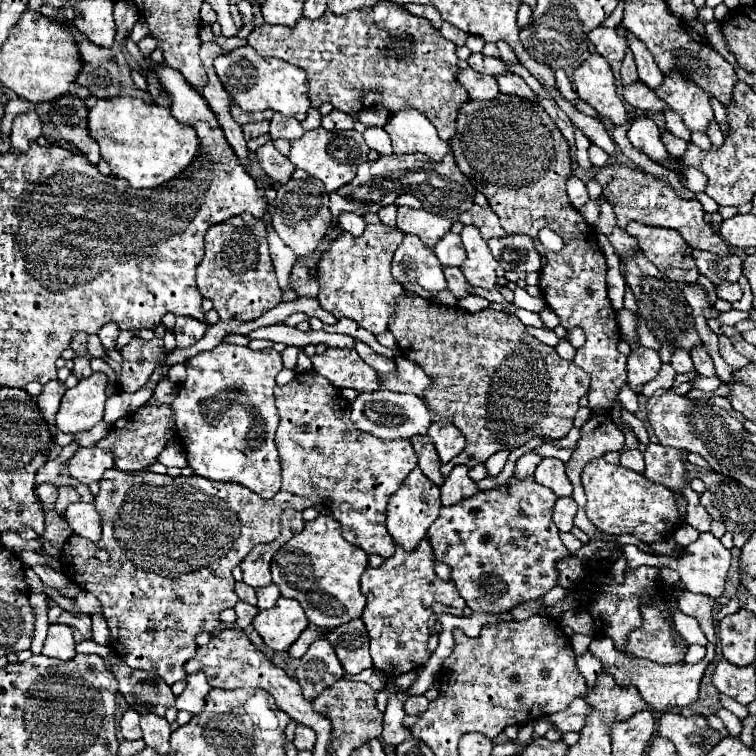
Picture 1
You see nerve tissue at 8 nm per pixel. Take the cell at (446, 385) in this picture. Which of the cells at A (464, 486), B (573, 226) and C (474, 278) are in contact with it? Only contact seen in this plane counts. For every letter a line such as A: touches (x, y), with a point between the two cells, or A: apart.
A: touches (463, 464)
B: touches (586, 373)
C: apart

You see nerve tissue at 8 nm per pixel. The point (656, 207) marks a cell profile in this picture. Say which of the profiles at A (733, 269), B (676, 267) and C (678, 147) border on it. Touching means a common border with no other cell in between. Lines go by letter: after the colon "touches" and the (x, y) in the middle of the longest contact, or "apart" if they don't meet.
A: touches (701, 249)
B: touches (661, 226)
C: apart

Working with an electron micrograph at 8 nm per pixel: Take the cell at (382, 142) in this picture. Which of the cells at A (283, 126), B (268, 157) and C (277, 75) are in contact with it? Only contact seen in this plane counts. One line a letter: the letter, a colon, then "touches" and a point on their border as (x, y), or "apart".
A: apart
B: apart
C: apart

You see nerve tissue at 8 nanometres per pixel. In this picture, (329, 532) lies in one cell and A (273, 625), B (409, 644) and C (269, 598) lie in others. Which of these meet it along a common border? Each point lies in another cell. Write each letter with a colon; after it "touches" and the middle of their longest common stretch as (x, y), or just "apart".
A: touches (298, 603)
B: touches (361, 591)
C: touches (278, 587)

